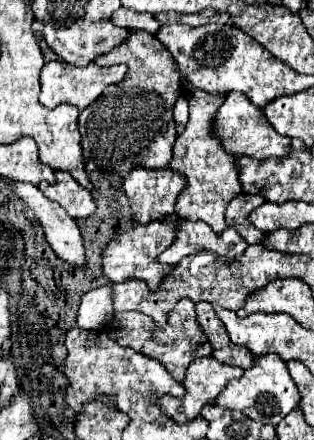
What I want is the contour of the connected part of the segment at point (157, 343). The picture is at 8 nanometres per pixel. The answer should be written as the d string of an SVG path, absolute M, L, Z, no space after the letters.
M187 298L181 300L177 304L177 308L169 314L167 328L159 328L149 316L145 316L141 312L121 312L121 316L117 314L115 320L107 326L107 332L111 332L119 340L121 346L133 348L149 358L159 360L177 382L185 380L185 372L187 372L187 366L191 364L191 360L211 356L211 344L197 322L195 302L187 300Z

